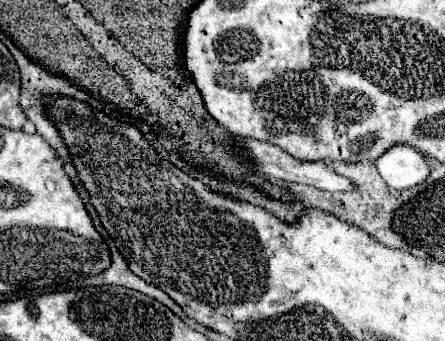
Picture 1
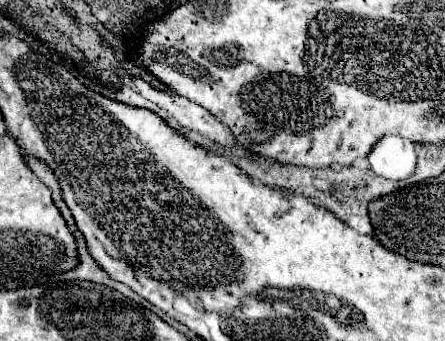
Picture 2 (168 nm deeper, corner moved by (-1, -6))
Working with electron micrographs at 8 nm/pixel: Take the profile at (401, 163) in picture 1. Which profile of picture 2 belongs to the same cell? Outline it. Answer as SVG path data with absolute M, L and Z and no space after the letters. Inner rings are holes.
M385 136L377 142L377 146L367 156L371 170L389 180L407 180L413 176L417 166L415 146L413 142L401 136Z

